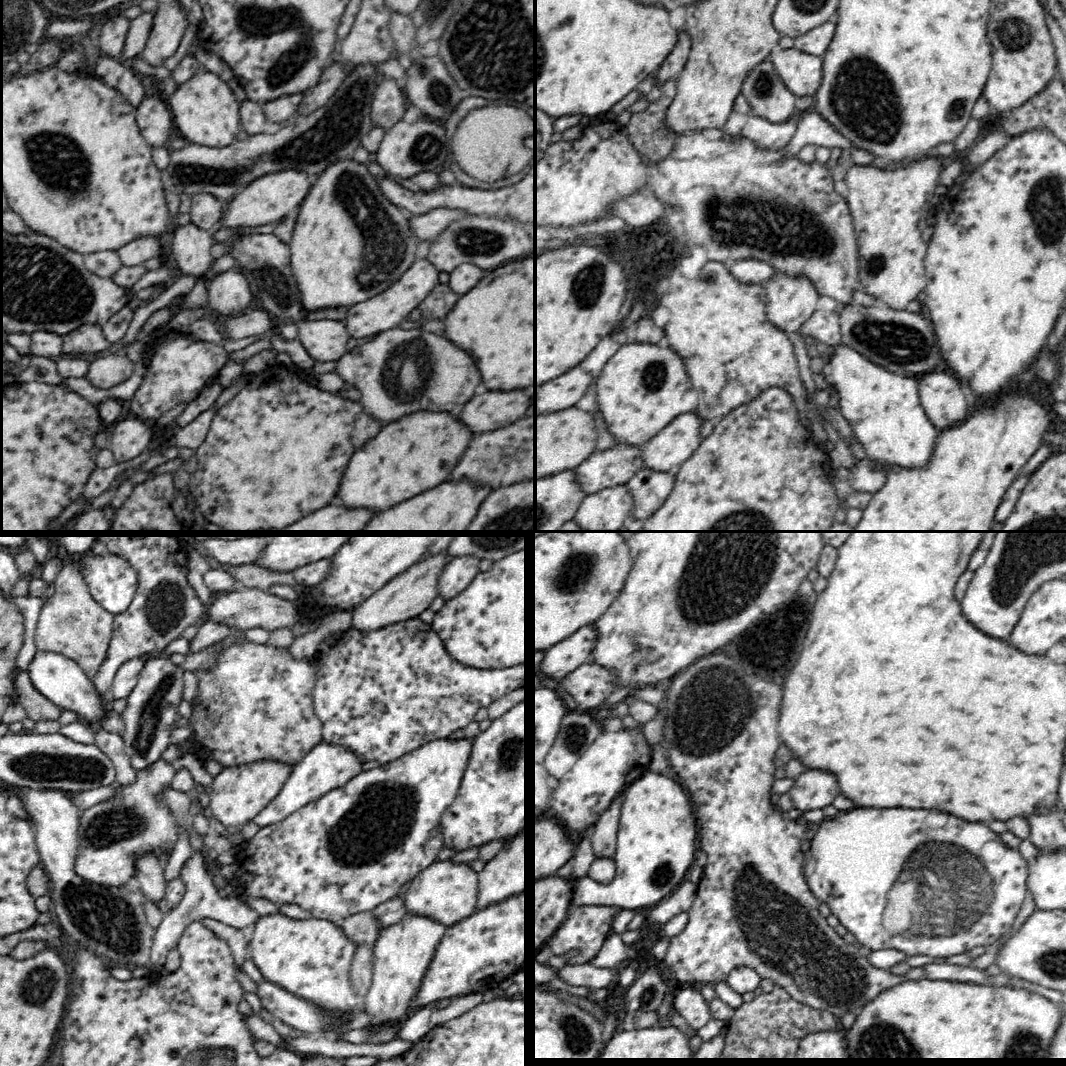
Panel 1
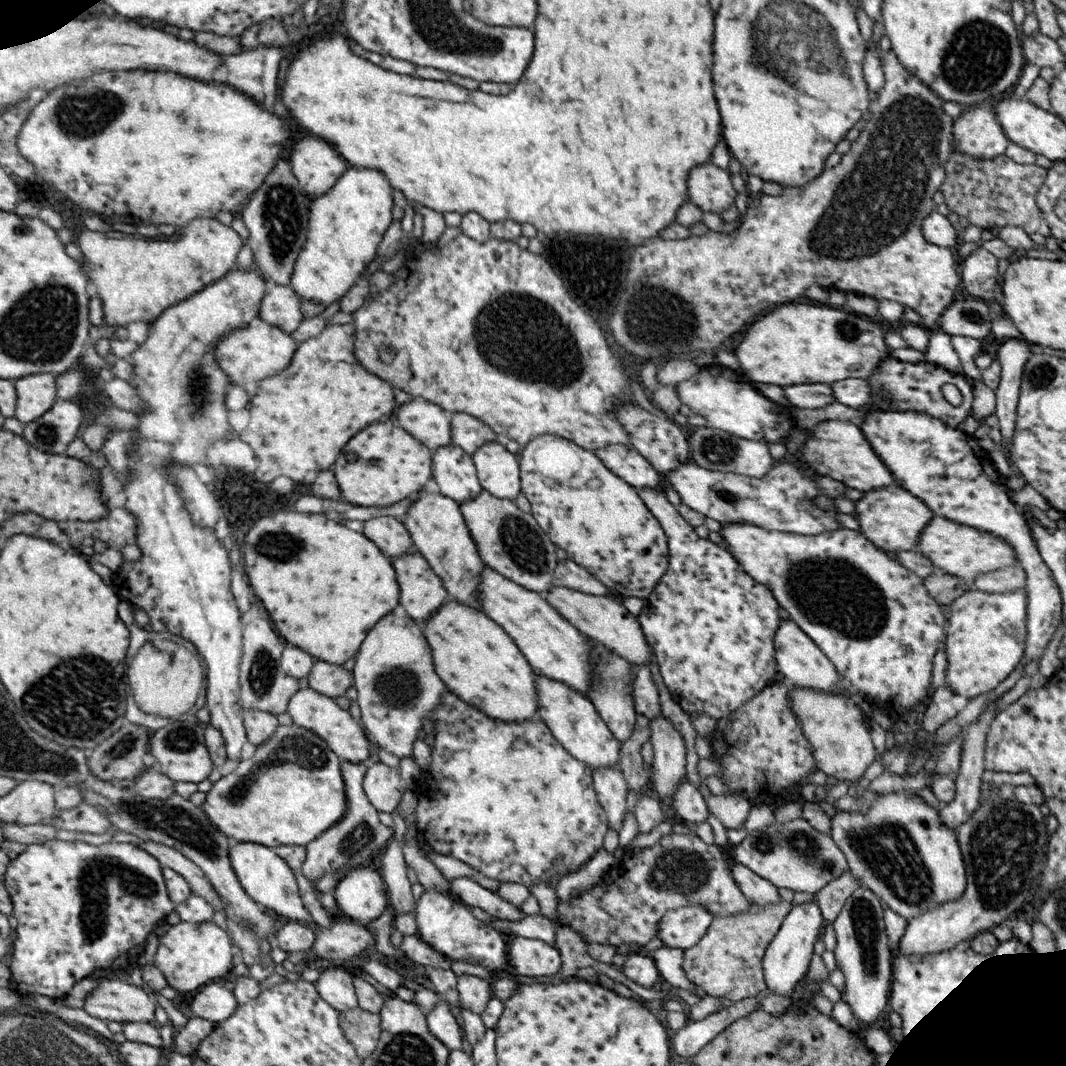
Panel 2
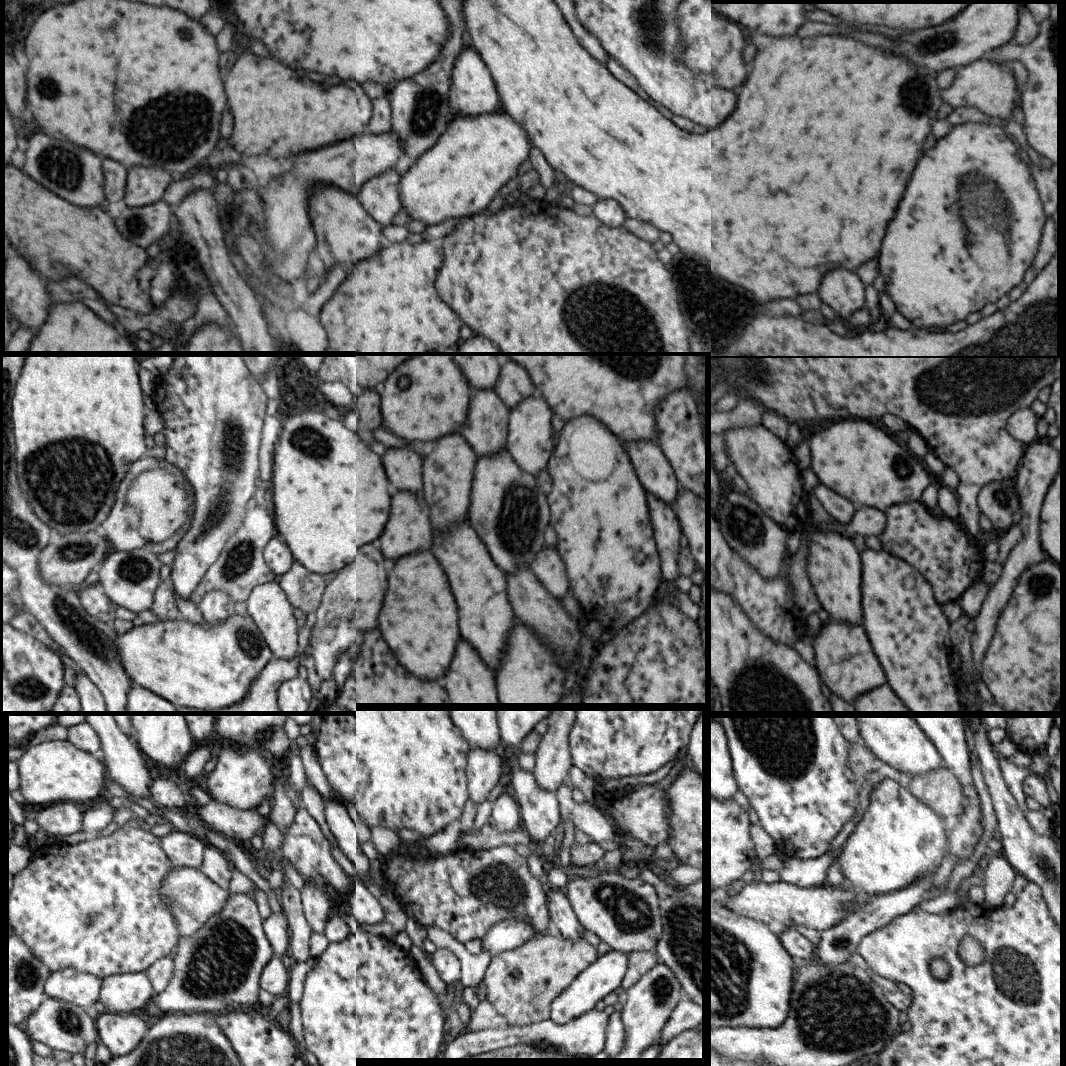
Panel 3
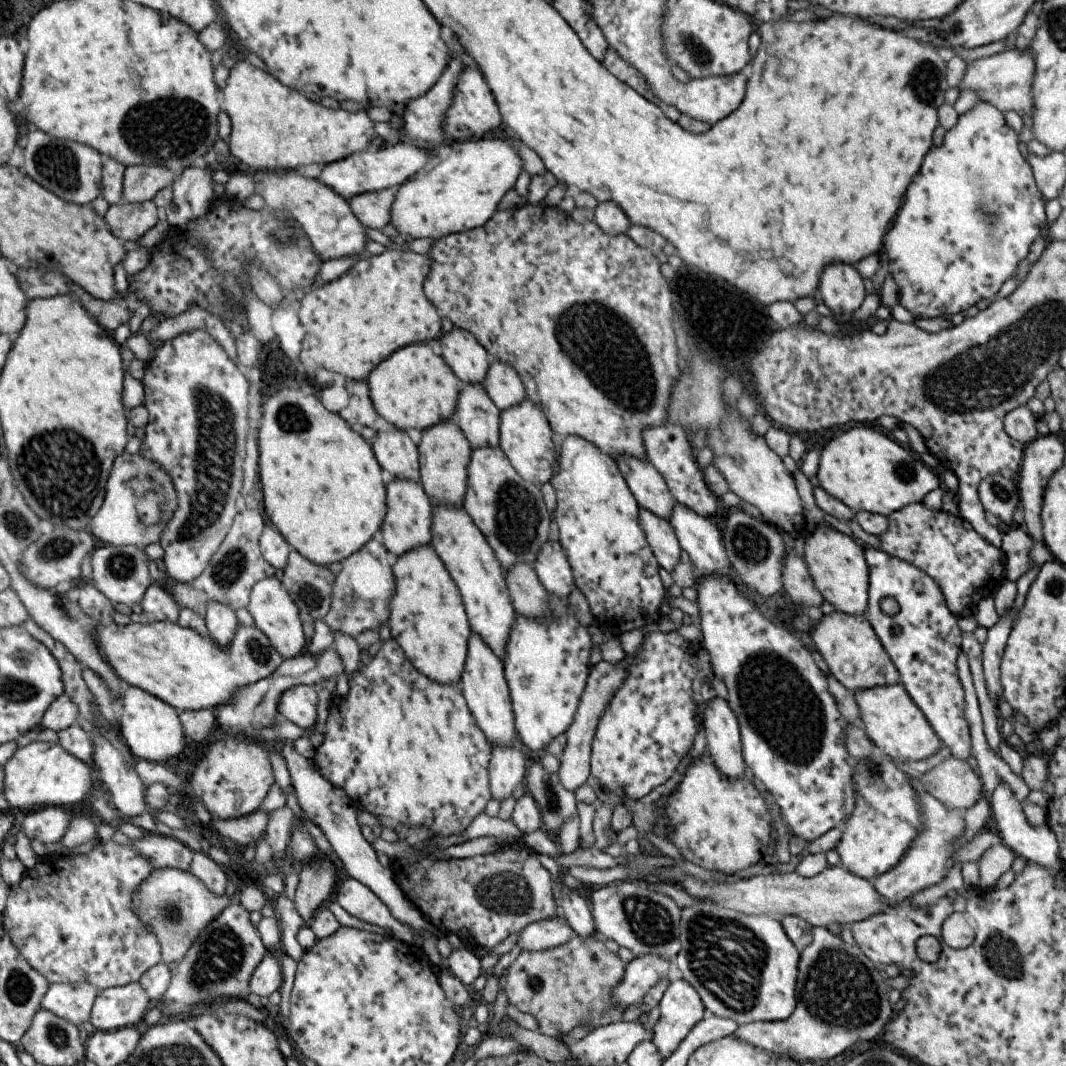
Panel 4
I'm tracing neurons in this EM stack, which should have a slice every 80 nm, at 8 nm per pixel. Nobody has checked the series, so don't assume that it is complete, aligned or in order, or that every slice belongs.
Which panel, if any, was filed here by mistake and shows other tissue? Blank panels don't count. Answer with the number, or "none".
none

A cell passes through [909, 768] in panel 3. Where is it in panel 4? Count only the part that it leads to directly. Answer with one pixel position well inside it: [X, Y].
[891, 721]

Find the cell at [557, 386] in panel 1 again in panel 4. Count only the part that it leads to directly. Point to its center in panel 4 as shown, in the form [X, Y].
[398, 454]

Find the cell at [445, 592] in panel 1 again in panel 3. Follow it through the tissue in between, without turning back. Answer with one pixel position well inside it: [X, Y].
[550, 572]

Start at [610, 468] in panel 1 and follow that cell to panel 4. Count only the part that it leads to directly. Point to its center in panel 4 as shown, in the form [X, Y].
[478, 418]

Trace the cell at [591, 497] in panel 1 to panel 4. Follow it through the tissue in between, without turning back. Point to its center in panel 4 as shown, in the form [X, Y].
[526, 440]

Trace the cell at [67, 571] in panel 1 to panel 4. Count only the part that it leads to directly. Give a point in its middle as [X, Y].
[572, 984]

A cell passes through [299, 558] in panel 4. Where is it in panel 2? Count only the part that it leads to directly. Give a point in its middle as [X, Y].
[333, 679]

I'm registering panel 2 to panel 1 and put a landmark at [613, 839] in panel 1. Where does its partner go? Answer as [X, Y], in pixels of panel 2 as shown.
[819, 388]

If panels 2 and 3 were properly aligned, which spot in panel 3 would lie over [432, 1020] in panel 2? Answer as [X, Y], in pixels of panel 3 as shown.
[265, 921]

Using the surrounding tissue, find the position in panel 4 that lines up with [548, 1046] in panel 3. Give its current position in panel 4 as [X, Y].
[568, 1056]

